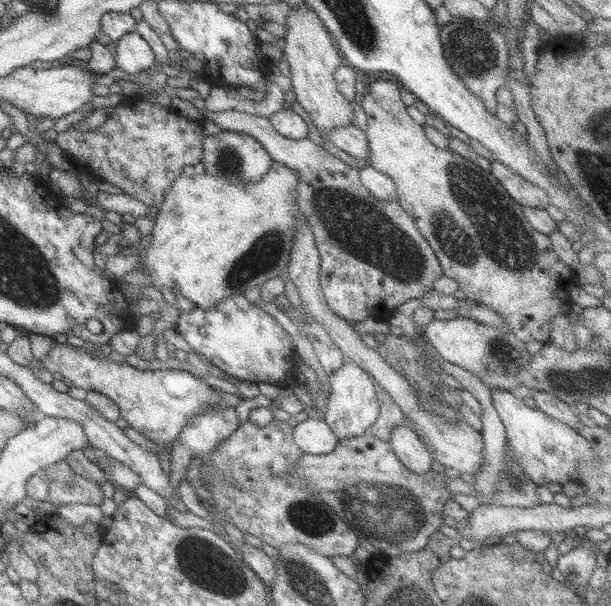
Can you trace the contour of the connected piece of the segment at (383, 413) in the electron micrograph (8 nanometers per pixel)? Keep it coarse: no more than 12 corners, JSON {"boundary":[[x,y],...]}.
{"boundary":[[375,380],[380,415],[366,435],[389,443],[405,416]]}

